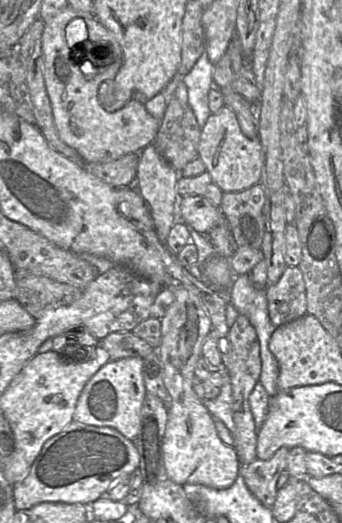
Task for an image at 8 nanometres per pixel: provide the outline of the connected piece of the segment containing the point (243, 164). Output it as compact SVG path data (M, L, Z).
M224 105L217 113L212 113L205 125L201 128L198 145L198 157L205 165L213 182L223 192L238 192L252 187L260 182L264 166L264 153L259 138L246 137L239 126L236 114L228 106Z

